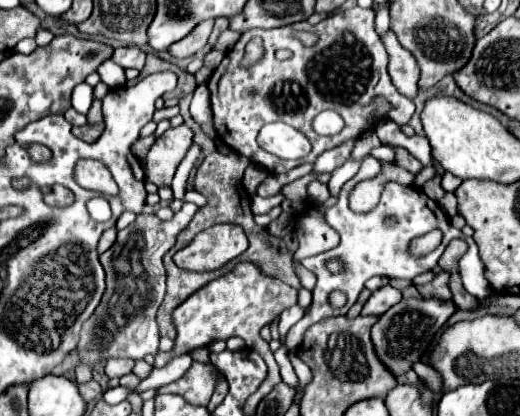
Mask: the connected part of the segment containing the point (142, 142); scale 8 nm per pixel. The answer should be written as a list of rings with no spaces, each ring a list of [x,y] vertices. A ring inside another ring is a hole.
[[[149,135],[147,139],[137,139],[137,141],[135,141],[135,145],[133,145],[133,153],[135,153],[139,159],[143,159],[143,157],[147,155],[149,147],[153,145],[153,141],[155,141],[155,137],[153,137],[153,135]]]

